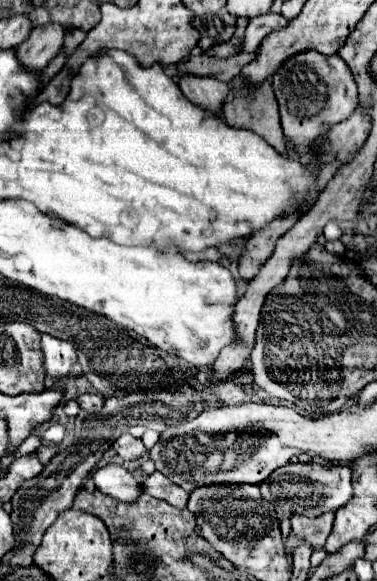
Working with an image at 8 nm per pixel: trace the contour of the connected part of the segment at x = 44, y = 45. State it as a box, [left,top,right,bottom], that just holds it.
[17,24,65,72]

